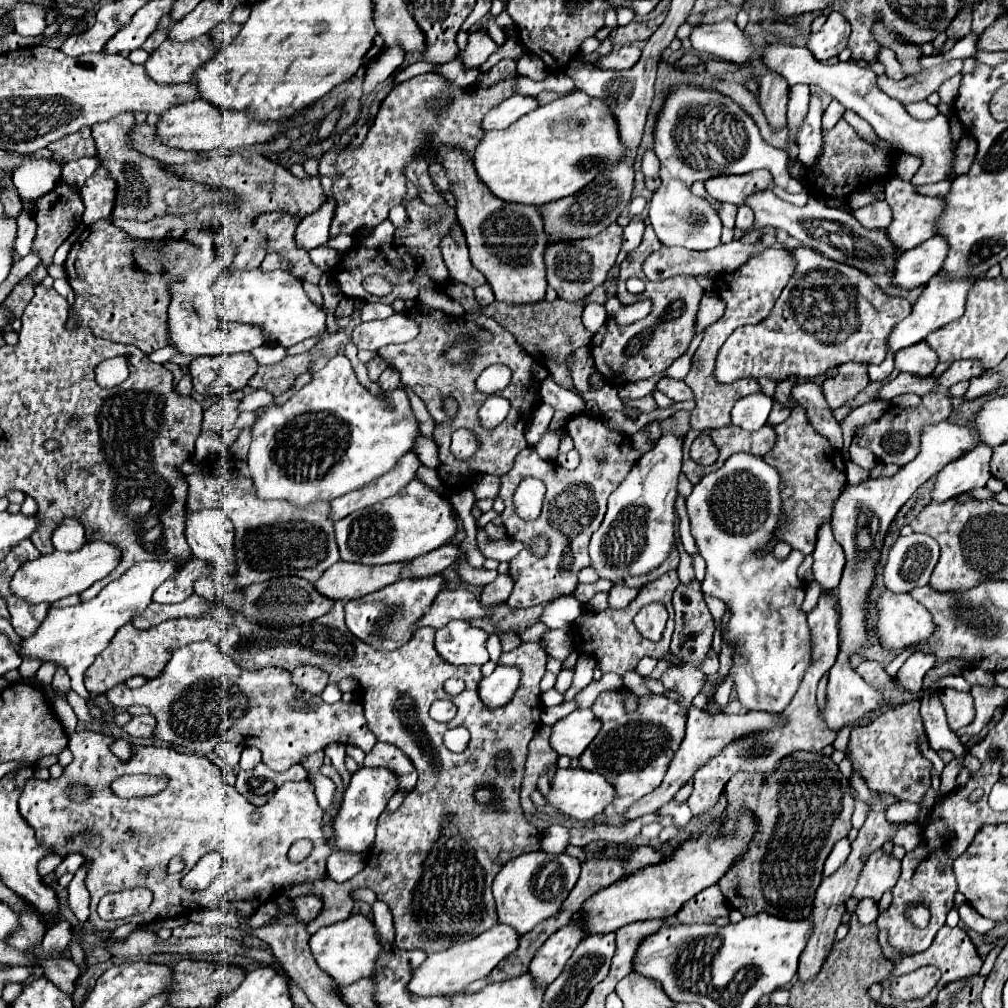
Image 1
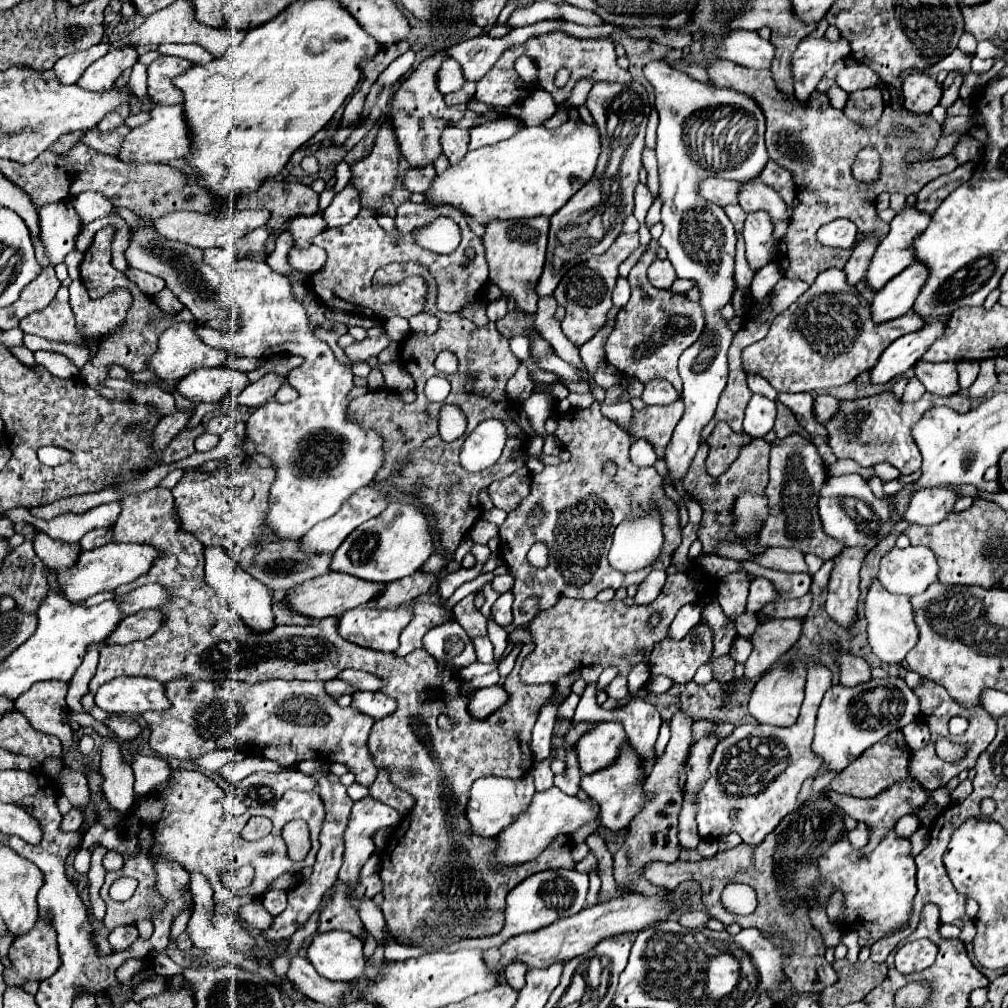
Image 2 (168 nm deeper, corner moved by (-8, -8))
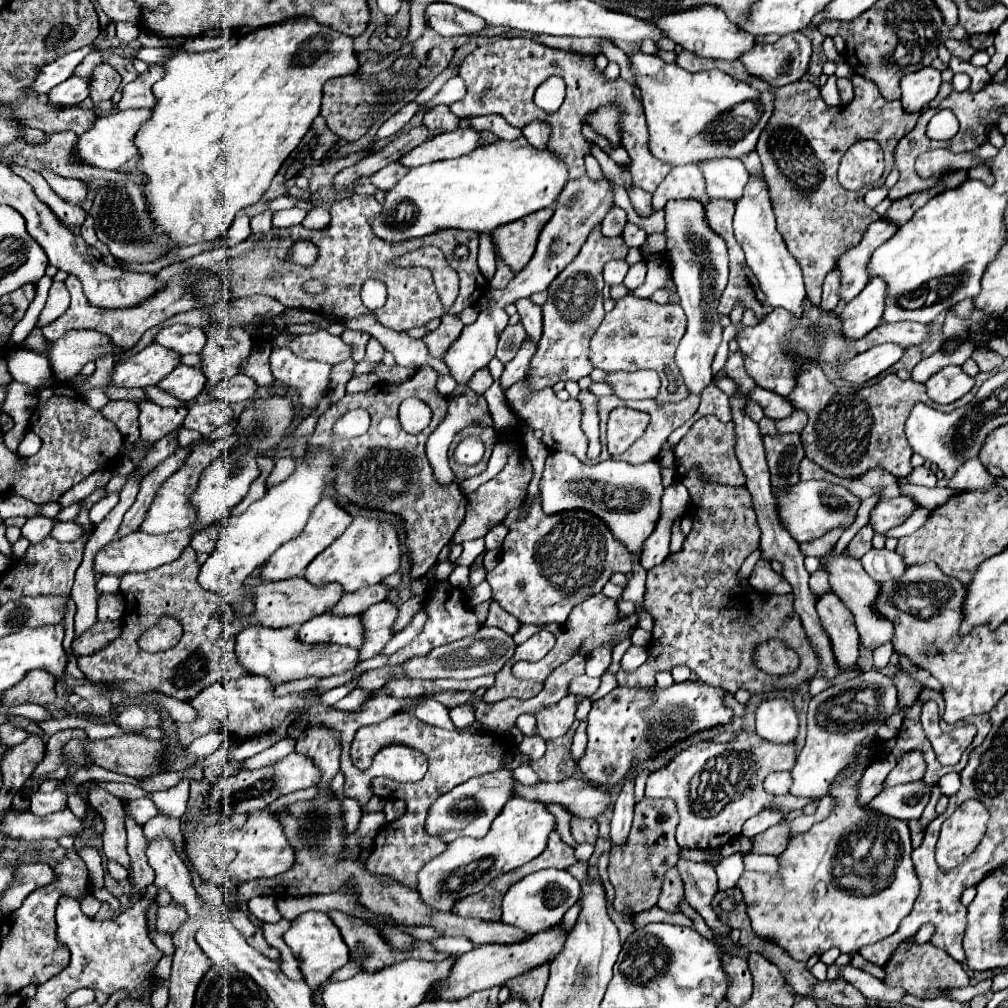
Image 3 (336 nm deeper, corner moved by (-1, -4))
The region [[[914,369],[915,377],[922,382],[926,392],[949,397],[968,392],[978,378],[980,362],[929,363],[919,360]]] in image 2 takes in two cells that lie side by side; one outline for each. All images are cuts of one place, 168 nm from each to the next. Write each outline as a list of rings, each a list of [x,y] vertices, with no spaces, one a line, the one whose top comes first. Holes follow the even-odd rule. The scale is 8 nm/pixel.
[[[919,360],[914,369],[915,377],[922,382],[926,392],[944,397],[962,393],[957,362],[929,363]]]
[[[957,361],[958,381],[962,393],[968,392],[968,388],[970,388],[978,378],[979,372],[979,361]]]

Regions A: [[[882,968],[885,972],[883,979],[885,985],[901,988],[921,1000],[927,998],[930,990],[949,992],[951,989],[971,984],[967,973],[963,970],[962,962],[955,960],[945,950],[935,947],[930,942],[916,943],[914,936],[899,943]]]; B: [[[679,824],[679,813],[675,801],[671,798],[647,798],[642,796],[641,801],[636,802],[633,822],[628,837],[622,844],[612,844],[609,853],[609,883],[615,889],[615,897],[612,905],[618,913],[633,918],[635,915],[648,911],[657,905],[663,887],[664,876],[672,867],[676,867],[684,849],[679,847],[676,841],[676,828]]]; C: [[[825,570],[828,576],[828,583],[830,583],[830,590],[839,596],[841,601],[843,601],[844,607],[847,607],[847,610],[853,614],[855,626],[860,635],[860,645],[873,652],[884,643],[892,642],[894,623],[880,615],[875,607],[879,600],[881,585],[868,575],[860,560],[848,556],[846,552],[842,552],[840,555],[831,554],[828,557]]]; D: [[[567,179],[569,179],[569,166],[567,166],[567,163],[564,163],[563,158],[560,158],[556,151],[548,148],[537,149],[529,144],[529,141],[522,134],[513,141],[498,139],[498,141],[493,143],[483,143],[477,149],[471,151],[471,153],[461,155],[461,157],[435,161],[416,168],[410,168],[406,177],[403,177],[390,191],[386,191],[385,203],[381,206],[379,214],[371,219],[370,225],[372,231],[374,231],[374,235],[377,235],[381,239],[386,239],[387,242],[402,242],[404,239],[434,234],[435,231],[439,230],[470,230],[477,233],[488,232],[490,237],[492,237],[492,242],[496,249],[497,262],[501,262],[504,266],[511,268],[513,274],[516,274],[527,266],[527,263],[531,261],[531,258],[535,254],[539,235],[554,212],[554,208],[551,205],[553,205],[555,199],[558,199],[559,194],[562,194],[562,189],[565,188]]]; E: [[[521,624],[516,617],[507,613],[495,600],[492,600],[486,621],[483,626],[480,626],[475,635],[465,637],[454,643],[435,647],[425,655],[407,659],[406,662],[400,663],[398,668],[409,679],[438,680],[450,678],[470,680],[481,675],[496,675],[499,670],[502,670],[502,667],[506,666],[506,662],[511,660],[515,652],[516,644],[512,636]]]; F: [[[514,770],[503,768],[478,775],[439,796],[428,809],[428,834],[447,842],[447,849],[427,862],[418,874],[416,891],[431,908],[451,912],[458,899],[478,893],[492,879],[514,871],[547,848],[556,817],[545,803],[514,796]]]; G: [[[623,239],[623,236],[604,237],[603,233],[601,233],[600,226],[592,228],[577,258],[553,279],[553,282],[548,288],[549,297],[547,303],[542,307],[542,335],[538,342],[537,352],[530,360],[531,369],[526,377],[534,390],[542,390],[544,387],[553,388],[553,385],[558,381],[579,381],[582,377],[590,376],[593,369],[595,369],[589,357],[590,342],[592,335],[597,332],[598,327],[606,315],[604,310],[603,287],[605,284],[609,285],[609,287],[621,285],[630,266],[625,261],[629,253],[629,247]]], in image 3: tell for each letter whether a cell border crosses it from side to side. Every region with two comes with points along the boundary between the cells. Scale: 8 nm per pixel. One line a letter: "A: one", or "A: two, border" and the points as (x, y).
A: one
B: one
C: one
D: two, border (551, 207), (548, 206), (524, 217), (505, 222), (488, 232)
E: two, border (484, 625), (496, 626), (511, 636)
F: two, border (514, 797), (502, 807), (490, 823), (486, 833), (481, 837), (458, 836), (448, 843)
G: two, border (624, 260), (611, 259), (603, 266), (601, 275), (606, 283)

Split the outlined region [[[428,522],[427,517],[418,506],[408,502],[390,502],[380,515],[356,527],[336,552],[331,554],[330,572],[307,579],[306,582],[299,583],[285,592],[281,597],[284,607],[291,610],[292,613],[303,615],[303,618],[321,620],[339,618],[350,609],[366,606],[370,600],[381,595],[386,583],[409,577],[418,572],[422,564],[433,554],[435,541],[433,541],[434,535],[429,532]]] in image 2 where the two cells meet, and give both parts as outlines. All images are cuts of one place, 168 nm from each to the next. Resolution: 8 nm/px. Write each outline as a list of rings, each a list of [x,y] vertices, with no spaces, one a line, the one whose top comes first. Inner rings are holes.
[[[390,502],[380,515],[356,527],[336,552],[331,554],[330,572],[353,575],[354,578],[364,579],[366,582],[383,584],[409,577],[418,572],[422,564],[434,552],[434,535],[429,532],[428,522],[427,517],[419,510],[418,506],[408,502]]]
[[[334,571],[307,579],[285,592],[281,599],[286,609],[292,613],[303,615],[303,618],[321,620],[324,618],[339,618],[346,611],[356,609],[359,606],[366,606],[366,603],[381,595],[383,583],[366,582],[364,579],[354,578],[353,575],[337,573]]]

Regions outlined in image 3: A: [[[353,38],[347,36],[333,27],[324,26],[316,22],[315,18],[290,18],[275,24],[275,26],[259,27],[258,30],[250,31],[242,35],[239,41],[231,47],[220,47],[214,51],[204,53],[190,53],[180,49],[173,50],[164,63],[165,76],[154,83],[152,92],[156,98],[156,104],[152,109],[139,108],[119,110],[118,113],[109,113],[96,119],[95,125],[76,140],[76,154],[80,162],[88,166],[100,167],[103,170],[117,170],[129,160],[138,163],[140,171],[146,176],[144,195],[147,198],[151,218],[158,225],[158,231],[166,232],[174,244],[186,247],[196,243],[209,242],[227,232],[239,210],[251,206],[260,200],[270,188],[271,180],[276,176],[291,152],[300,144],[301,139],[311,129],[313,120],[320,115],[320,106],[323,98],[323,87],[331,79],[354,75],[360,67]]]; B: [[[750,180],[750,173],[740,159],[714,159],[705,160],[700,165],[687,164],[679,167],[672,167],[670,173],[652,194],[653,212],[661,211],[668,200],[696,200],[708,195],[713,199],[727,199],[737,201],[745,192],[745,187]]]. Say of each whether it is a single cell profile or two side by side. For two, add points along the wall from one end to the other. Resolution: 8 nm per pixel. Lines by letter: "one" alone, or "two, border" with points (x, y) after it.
A: two, border (152, 109), (150, 117), (134, 135), (134, 144), (139, 154), (137, 161)
B: two, border (698, 165), (705, 182), (706, 194)

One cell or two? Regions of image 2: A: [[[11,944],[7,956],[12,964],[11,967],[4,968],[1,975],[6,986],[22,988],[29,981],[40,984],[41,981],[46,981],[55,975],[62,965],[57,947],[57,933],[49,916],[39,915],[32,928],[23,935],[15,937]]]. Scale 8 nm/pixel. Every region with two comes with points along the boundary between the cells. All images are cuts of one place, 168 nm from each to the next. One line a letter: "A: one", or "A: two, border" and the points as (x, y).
A: one

